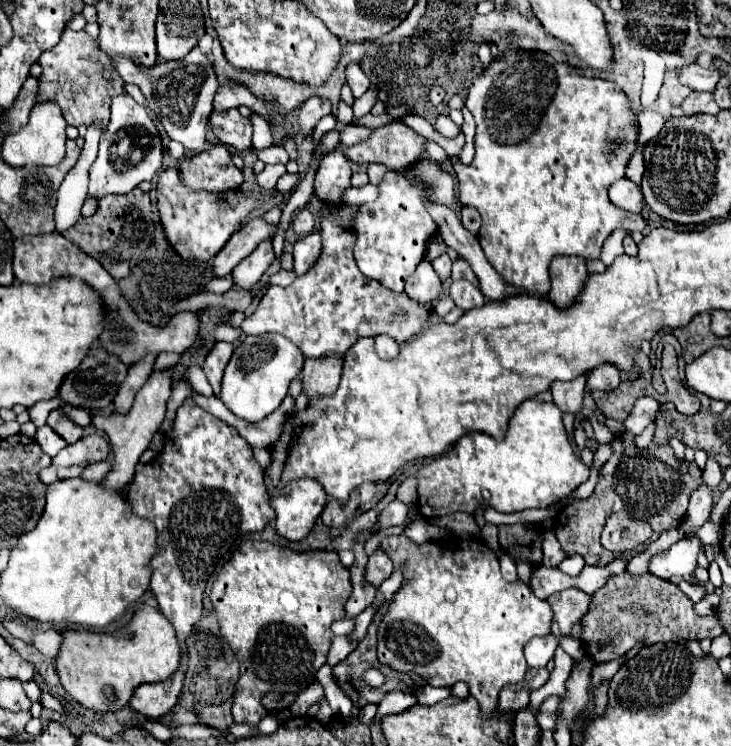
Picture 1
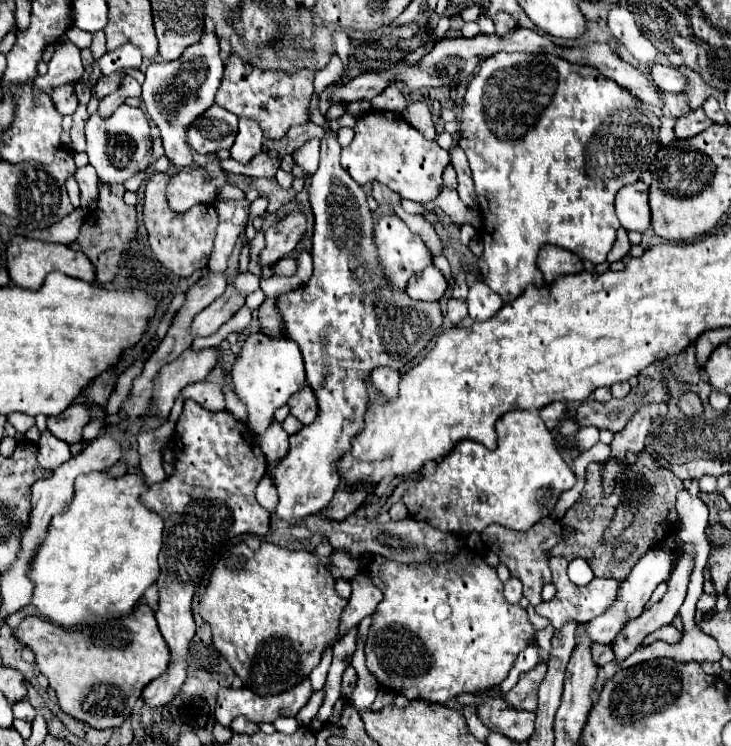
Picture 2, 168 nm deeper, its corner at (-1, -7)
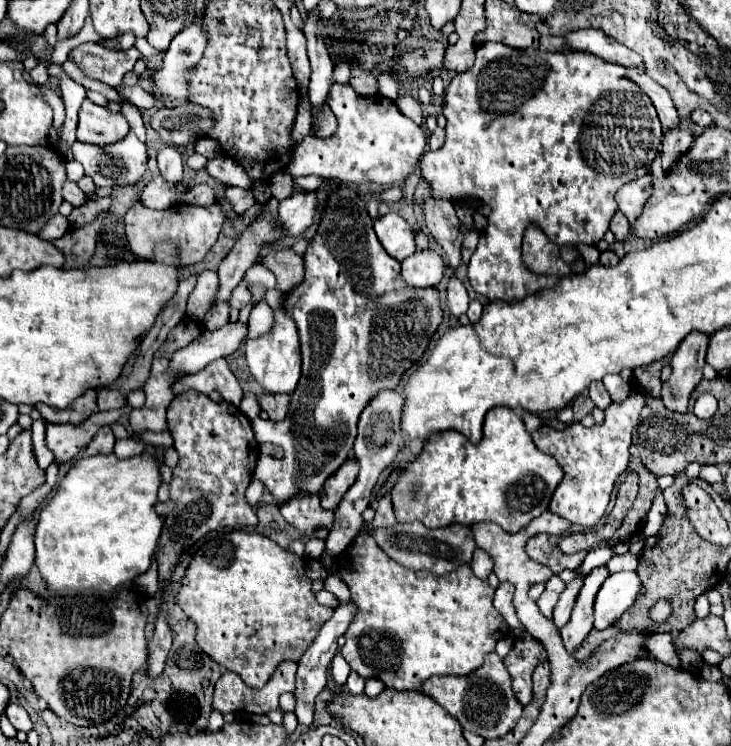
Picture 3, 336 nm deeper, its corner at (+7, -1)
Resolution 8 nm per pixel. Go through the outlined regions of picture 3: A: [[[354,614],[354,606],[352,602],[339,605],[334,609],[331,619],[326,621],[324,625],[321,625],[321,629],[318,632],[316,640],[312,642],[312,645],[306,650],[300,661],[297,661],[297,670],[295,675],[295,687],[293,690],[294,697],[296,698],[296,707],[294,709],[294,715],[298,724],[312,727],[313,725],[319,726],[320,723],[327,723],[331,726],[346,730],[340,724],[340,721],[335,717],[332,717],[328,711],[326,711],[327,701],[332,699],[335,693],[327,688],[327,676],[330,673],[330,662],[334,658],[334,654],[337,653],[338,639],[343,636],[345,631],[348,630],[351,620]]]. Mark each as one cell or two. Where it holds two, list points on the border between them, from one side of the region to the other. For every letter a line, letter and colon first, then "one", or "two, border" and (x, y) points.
A: two, border (326, 688), (314, 699), (312, 720), (314, 724)

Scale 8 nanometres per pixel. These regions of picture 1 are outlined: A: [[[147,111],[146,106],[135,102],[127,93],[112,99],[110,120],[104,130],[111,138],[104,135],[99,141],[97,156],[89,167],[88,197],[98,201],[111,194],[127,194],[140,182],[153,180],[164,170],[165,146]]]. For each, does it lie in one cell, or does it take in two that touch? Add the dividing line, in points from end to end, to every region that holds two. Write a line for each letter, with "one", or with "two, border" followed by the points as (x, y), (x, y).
A: one

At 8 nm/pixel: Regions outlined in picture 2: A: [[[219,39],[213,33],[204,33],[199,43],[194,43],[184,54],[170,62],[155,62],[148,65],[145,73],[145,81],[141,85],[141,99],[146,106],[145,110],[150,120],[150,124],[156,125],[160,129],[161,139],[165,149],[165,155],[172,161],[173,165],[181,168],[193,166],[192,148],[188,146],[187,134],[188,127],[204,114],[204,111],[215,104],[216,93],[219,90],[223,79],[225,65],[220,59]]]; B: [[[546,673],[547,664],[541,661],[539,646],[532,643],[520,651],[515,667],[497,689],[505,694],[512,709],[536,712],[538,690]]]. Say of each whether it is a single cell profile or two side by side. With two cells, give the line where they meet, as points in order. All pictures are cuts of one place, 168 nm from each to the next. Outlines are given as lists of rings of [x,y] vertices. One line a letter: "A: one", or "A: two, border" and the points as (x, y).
A: one
B: two, border (540, 659), (532, 670), (523, 672), (505, 694)

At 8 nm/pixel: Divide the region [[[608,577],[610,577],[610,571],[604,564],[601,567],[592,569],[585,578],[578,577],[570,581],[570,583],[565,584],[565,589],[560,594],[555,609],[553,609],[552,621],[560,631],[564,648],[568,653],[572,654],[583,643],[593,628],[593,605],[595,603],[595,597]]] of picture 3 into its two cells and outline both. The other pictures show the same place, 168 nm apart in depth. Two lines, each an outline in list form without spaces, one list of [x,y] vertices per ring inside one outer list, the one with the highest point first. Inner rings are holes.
[[[604,564],[592,569],[583,578],[583,585],[576,598],[570,620],[559,630],[564,648],[568,653],[572,654],[583,643],[593,628],[595,597],[608,577],[610,577],[610,571]]]
[[[581,577],[565,584],[565,589],[563,593],[560,594],[555,609],[553,609],[552,621],[558,630],[562,629],[562,627],[568,623],[568,620],[570,620],[572,609],[574,608],[576,598],[578,597],[582,585],[583,578]]]

